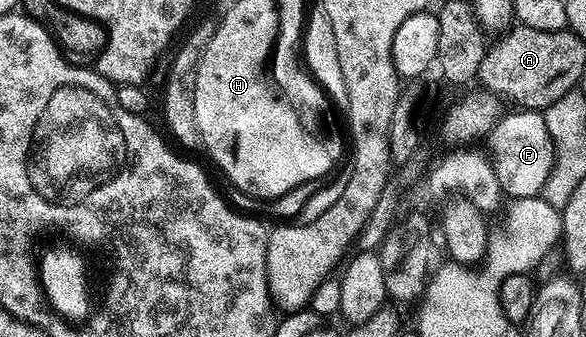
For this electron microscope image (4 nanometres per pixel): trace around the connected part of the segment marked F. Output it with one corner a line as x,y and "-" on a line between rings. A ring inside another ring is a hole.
534,109
511,111
508,117
500,116
491,130
491,143
496,155
493,164
501,188
508,198
538,197
555,165
555,145
542,112

